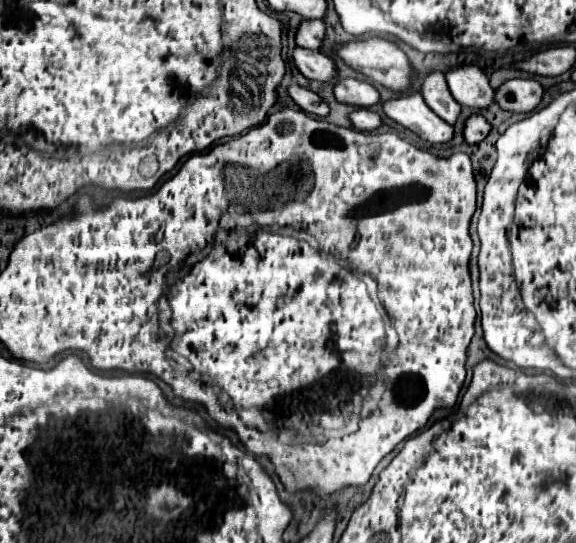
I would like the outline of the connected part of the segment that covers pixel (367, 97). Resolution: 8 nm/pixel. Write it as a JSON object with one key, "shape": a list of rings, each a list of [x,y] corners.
{"shape":[[[340,78],[334,84],[334,96],[338,102],[360,106],[360,108],[370,108],[380,100],[378,90],[358,78]]]}

